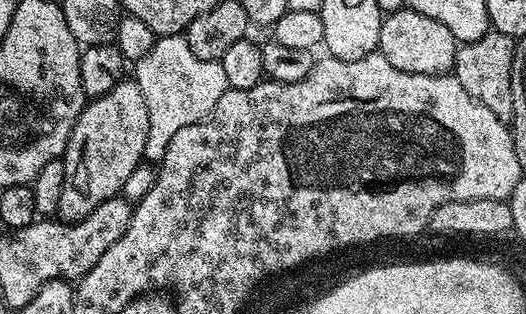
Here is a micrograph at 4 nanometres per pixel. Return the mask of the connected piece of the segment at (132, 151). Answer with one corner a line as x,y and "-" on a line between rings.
124,78
112,90
103,96
93,97
83,107
80,118
70,135
66,155
61,157
64,164
64,184
60,193
60,202
56,213
57,219
63,222
83,220
100,202
119,195
122,187
130,180
130,175
144,160
144,142
148,142
148,106
144,106
144,94
132,78

